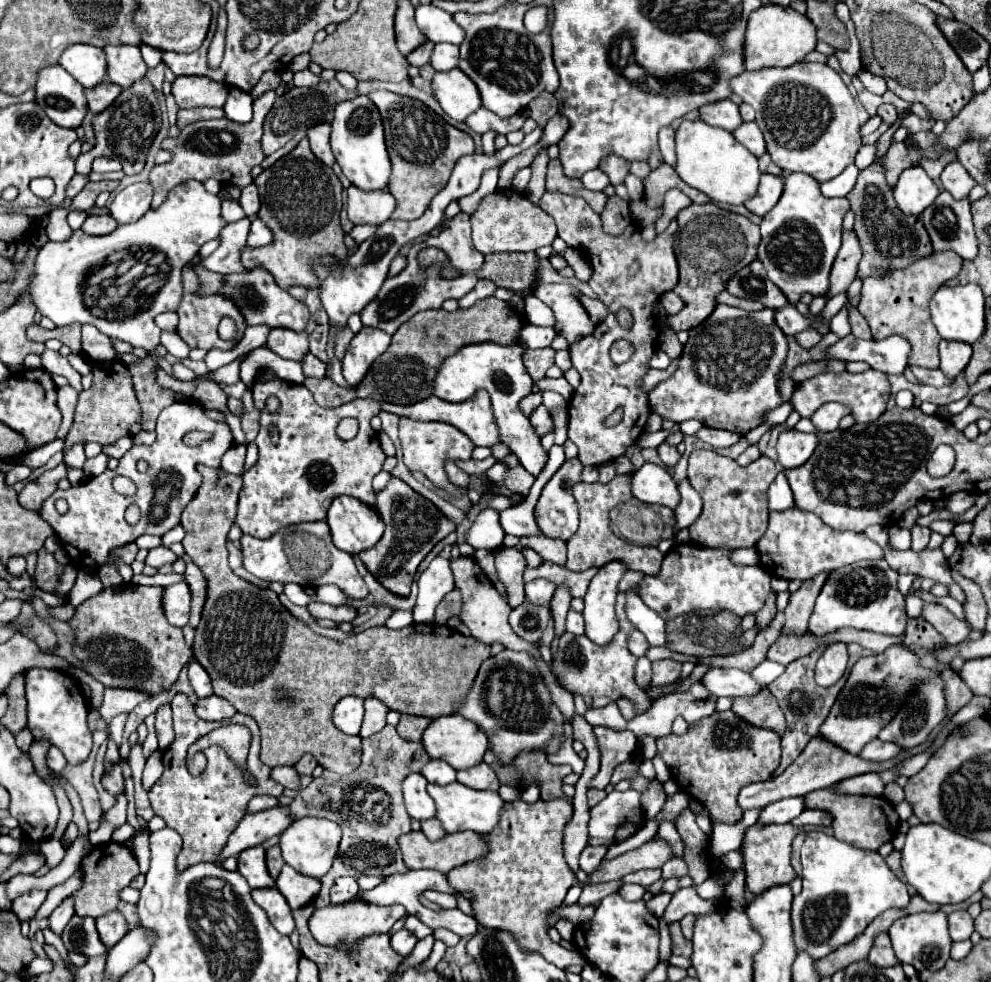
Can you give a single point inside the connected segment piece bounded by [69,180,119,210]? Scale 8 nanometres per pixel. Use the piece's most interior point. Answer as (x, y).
(85, 199)

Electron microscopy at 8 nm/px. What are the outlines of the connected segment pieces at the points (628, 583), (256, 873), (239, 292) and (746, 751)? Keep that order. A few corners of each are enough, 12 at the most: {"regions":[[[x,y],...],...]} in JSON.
{"regions":[[[629,570],[619,582],[619,590],[627,590],[641,582],[643,572]],[[265,848],[239,854],[237,870],[251,888],[271,888],[275,880],[265,866]],[[267,270],[225,276],[219,292],[249,326],[305,330],[309,308]],[[727,710],[657,754],[713,820],[743,816],[739,790],[779,766],[775,732]]]}

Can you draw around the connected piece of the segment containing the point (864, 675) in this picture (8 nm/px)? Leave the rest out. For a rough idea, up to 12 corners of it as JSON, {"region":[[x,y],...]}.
{"region":[[903,646],[857,660],[821,736],[859,754],[915,680],[935,678]]}

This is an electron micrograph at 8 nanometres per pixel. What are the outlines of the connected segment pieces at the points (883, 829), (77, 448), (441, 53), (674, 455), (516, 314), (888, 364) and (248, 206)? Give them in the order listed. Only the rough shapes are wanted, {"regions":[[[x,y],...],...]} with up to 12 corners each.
{"regions":[[[805,794],[831,812],[837,840],[863,850],[895,838],[899,816],[883,796]],[[83,444],[65,452],[65,464],[83,468],[87,456]],[[435,44],[431,66],[437,72],[459,64],[459,46]],[[661,444],[661,462],[665,466],[675,466],[681,458],[675,446]],[[495,296],[425,310],[393,334],[357,388],[305,378],[323,408],[415,404],[475,342],[515,344],[525,314]],[[849,334],[827,348],[829,358],[863,360],[903,374],[911,344],[903,336],[859,340]],[[257,186],[241,190],[239,204],[249,218],[259,212]]]}

